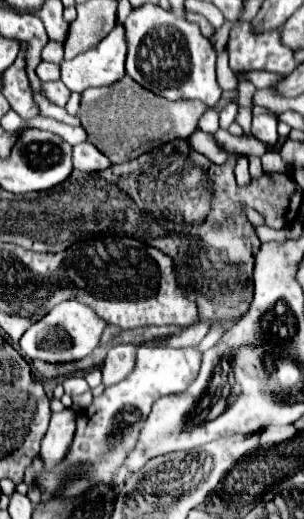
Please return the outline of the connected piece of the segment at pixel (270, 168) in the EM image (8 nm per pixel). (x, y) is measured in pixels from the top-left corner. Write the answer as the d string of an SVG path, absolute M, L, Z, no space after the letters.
M270 150L262 156L262 168L264 168L264 172L288 172L280 154L274 152L274 150Z

